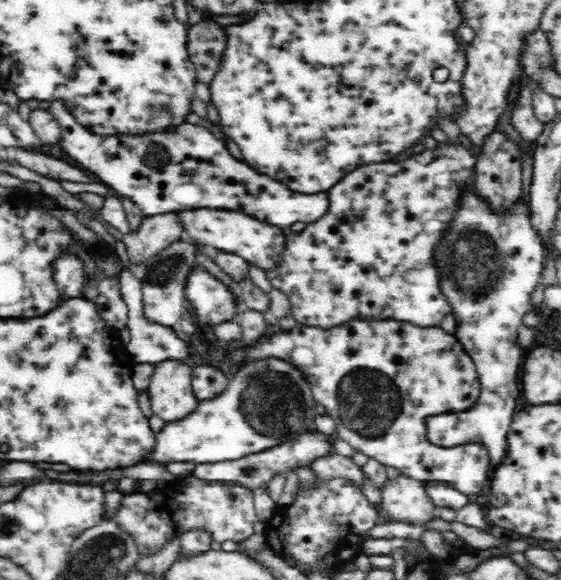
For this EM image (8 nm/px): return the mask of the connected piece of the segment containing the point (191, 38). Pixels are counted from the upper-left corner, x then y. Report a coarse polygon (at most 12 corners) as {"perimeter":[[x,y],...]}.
{"perimeter":[[206,17],[190,25],[186,51],[196,79],[209,84],[225,48],[223,28]]}

